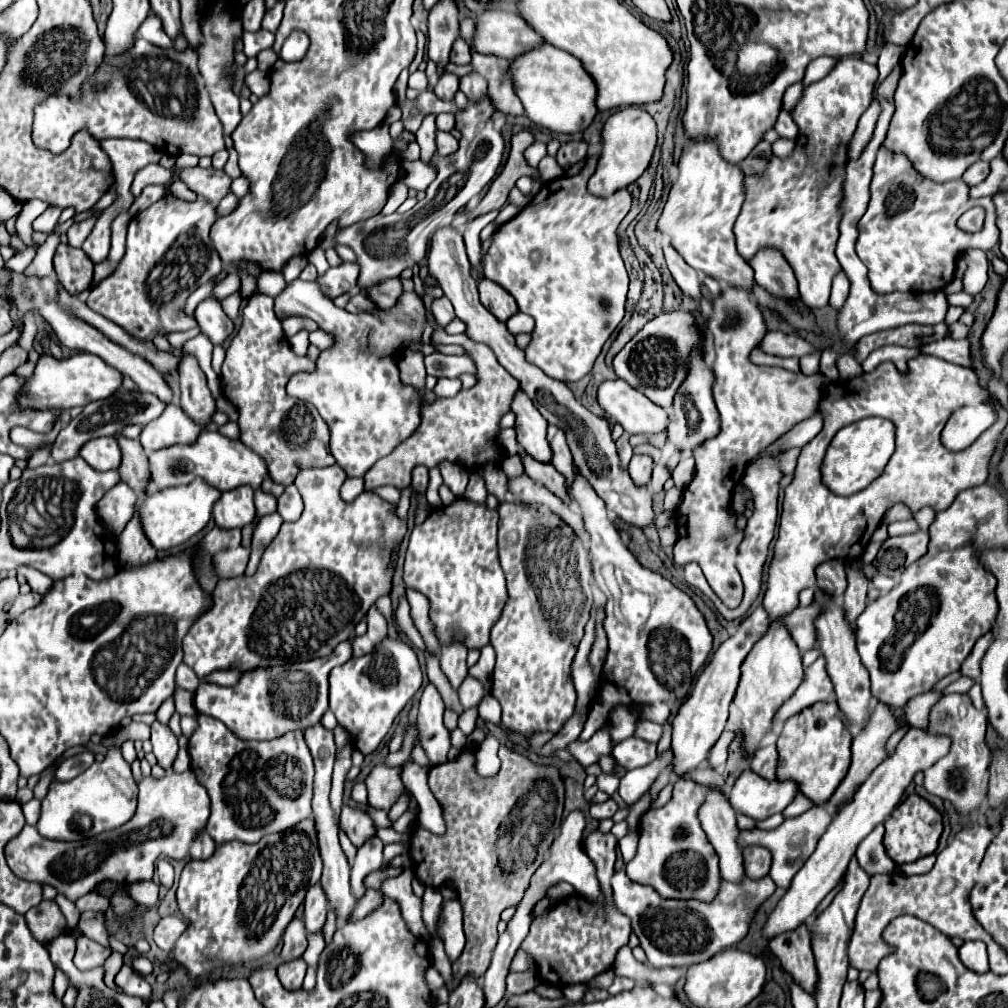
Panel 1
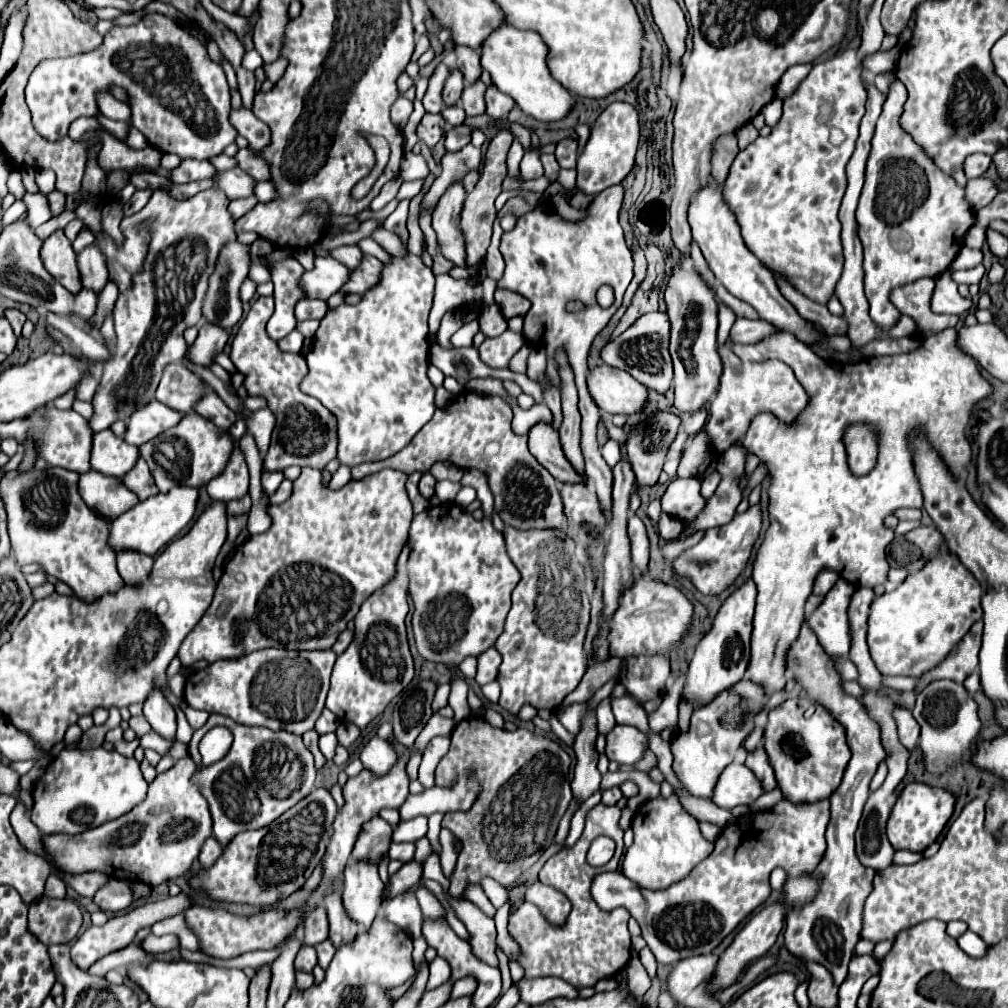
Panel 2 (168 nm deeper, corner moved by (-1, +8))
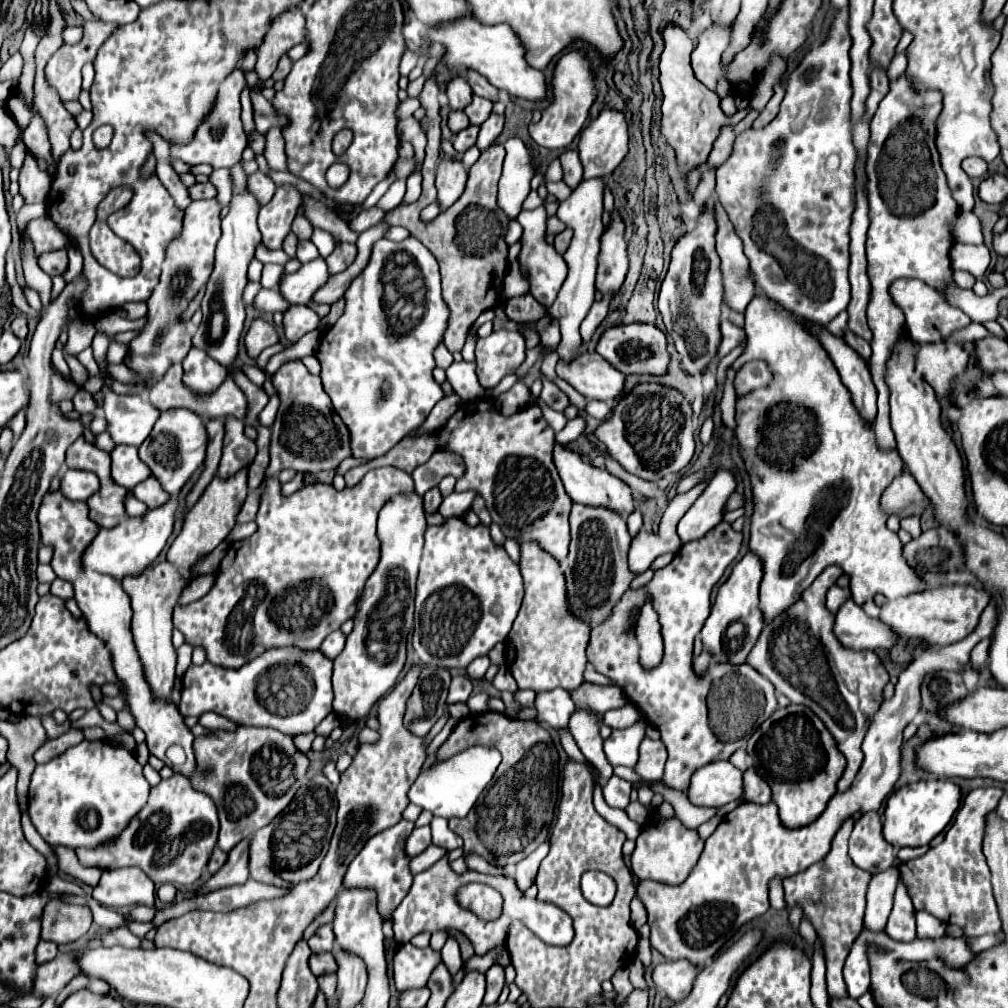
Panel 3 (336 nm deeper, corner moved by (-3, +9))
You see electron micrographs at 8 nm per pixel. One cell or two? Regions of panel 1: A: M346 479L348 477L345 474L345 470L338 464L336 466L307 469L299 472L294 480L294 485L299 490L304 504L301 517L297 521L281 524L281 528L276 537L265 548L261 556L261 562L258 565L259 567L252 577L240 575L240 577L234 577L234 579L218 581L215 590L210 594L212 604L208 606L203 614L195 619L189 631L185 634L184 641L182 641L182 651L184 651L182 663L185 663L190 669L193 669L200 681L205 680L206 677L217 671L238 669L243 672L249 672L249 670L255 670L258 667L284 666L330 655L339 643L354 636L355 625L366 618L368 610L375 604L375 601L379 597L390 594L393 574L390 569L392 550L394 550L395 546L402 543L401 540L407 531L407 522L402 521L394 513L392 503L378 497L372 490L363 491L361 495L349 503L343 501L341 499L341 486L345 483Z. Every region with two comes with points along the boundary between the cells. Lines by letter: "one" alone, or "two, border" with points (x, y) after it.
A: one

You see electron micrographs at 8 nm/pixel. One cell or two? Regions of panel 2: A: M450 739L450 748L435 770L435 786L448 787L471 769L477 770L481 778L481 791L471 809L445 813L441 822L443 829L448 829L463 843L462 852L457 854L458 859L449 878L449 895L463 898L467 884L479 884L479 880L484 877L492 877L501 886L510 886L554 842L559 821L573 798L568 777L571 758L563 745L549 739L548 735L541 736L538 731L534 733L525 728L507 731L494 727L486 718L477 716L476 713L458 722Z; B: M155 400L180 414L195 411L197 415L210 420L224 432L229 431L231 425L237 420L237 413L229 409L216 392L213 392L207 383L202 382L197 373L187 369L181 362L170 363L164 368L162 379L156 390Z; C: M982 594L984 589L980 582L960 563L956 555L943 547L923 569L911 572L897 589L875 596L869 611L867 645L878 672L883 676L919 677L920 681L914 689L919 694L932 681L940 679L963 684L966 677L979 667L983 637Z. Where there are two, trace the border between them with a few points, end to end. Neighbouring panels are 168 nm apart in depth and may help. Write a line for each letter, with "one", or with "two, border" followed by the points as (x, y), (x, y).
A: one
B: two, border (211, 391), (207, 391), (197, 401), (193, 410)
C: two, border (982, 620), (977, 620), (943, 659), (935, 666), (926, 670), (920, 677)

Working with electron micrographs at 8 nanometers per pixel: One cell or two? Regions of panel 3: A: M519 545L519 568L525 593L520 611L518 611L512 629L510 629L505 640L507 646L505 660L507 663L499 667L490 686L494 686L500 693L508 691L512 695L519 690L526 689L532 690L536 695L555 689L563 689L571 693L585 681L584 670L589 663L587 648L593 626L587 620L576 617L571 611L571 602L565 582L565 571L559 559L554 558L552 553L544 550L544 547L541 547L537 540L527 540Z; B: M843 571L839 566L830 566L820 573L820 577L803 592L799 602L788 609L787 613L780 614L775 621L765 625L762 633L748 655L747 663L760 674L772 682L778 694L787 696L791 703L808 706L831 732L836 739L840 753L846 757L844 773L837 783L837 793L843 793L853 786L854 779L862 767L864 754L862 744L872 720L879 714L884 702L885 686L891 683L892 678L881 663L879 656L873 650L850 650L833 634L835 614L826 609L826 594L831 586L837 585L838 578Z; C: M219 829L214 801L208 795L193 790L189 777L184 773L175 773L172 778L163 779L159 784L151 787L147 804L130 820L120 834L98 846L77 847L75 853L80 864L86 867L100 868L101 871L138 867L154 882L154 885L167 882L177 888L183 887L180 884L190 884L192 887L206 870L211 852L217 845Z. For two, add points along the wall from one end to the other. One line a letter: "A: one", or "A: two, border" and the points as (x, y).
A: two, border (506, 664), (513, 677), (519, 689)
B: one
C: one

